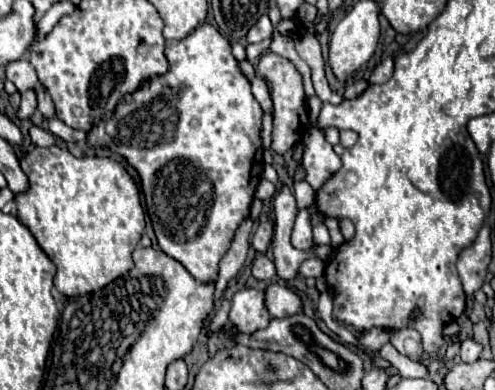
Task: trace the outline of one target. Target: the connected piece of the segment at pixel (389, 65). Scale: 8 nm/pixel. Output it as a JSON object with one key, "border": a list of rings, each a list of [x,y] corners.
{"border":[[[389,57],[387,61],[383,61],[369,77],[369,83],[387,83],[393,75],[393,57]]]}

